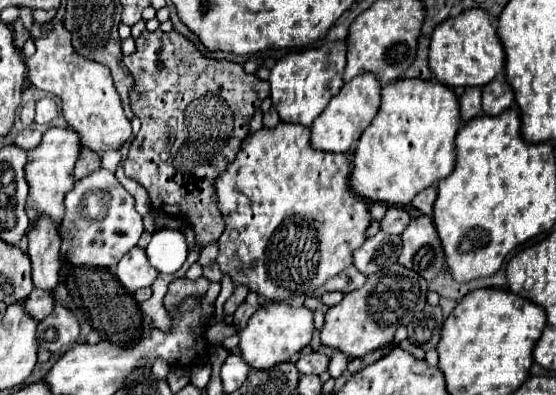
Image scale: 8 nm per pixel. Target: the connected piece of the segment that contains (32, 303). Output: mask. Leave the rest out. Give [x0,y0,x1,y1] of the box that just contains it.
[25,290,53,320]

